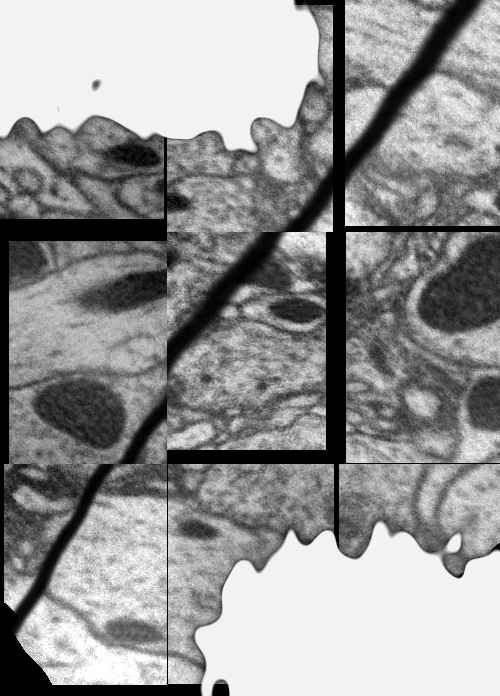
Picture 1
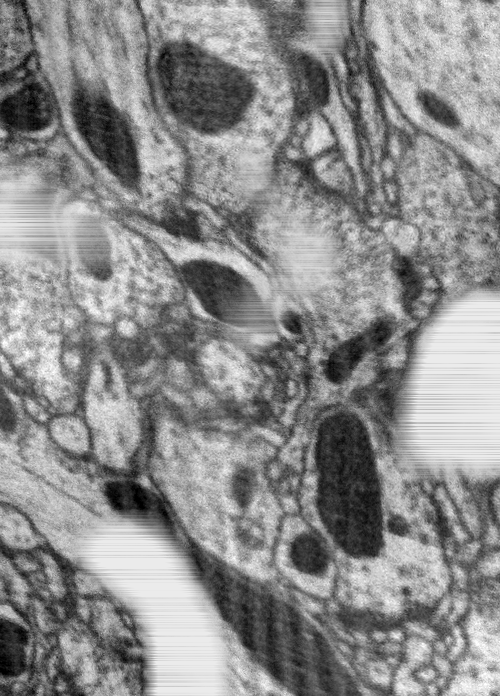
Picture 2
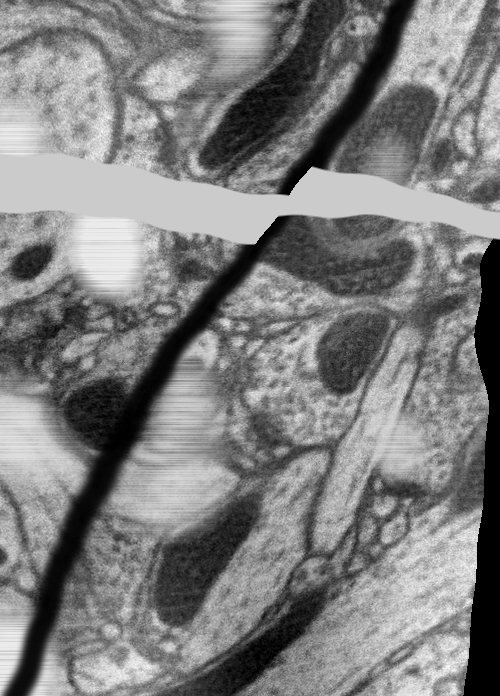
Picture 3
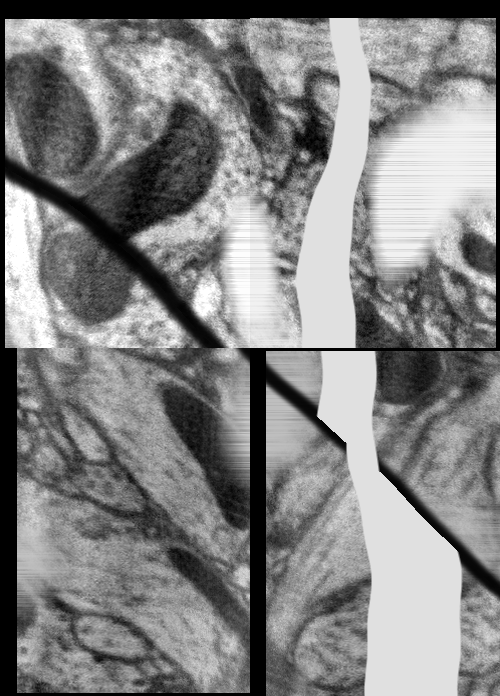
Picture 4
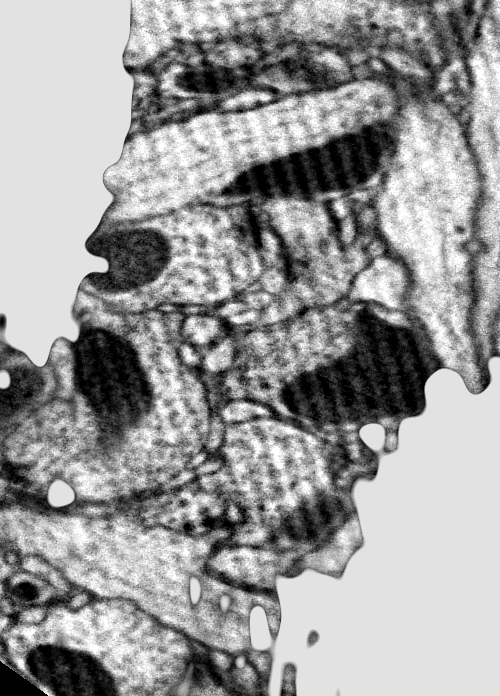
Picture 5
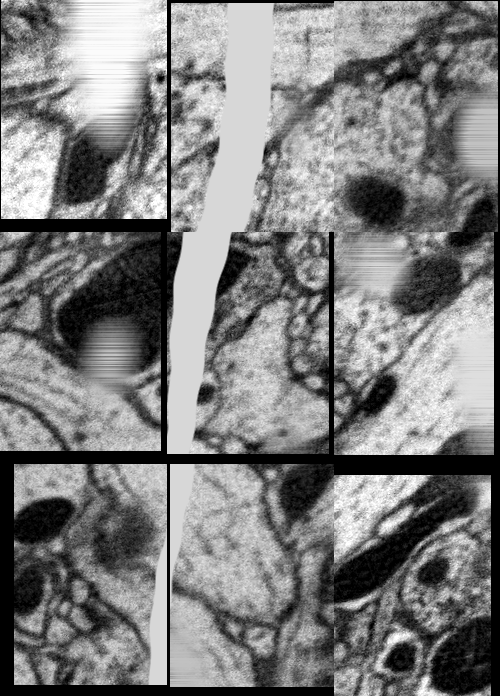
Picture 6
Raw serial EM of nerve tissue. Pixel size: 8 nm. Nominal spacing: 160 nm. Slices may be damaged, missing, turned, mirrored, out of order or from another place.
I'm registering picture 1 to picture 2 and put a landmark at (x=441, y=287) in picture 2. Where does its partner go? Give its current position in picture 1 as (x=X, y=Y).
(x=375, y=440)

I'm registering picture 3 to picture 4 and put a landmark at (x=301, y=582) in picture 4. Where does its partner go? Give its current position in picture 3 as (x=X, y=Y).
(x=84, y=649)

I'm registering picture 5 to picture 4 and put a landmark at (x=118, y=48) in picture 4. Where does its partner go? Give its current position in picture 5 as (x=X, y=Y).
(x=5, y=470)

